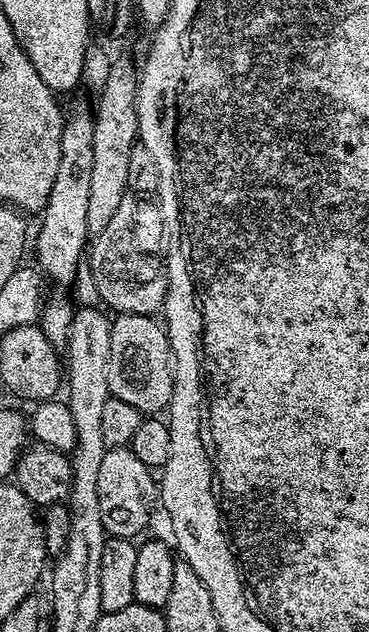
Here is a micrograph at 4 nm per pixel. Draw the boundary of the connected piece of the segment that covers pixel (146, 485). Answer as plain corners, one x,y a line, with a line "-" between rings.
113,447
105,450
102,466
98,468
98,509
102,513
102,525
105,532
113,539
135,540
136,535
143,536
148,522
152,519
152,510
158,507
158,483
153,472
128,447

